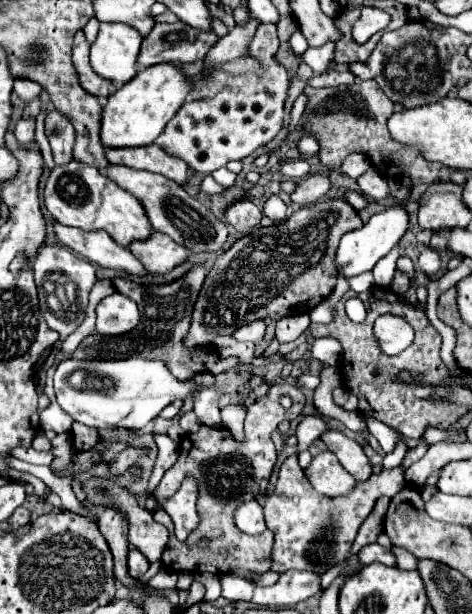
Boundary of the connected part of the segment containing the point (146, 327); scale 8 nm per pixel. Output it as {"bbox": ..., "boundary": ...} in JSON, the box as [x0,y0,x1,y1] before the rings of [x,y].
{"bbox":[74,266,238,380],"boundary":[[[194,266],[184,278],[180,278],[172,284],[164,284],[164,286],[140,286],[130,280],[116,278],[114,288],[138,304],[140,324],[132,332],[122,334],[122,336],[92,334],[92,336],[84,338],[74,352],[74,358],[78,358],[78,360],[124,360],[124,358],[140,356],[140,358],[150,358],[150,360],[162,360],[168,366],[168,370],[172,372],[172,376],[178,380],[194,378],[200,372],[220,374],[220,372],[236,366],[238,364],[236,358],[228,358],[228,360],[220,358],[220,356],[212,358],[212,354],[206,348],[188,350],[182,346],[182,338],[186,336],[186,332],[190,328],[194,302],[198,298],[198,292],[202,288],[206,272],[208,270],[204,266]]]}

